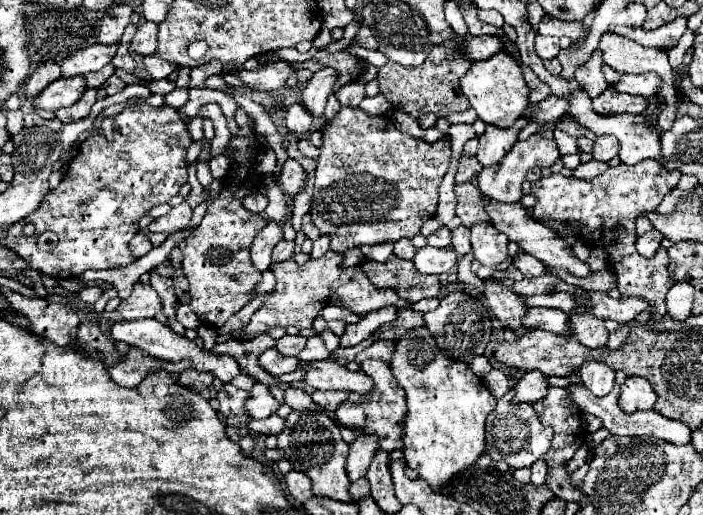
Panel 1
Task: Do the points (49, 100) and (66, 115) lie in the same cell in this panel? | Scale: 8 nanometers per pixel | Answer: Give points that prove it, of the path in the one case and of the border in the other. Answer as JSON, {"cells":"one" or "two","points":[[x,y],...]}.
{"cells":"two","points":[[55,112],[75,104],[88,87]]}

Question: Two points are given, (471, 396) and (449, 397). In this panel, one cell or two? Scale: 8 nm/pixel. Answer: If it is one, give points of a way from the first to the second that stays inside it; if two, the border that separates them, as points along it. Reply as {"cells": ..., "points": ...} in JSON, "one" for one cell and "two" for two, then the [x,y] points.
{"cells":"one","points":[[460,400]]}

